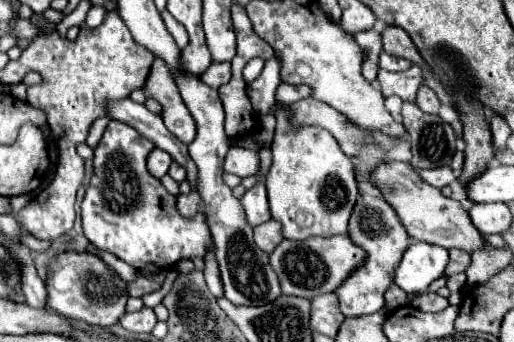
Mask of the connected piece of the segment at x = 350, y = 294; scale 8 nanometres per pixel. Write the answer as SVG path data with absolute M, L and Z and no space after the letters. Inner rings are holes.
M362 193L352 209L350 221L348 221L348 237L352 243L356 243L360 249L364 249L366 257L364 261L344 279L344 283L334 291L340 303L340 311L346 317L358 317L358 315L370 315L384 307L384 293L392 285L392 273L398 267L410 235L402 221L398 219L394 207L374 193Z

